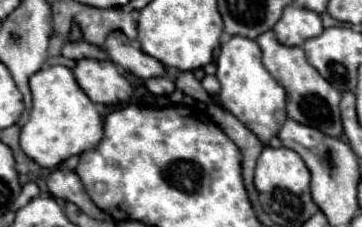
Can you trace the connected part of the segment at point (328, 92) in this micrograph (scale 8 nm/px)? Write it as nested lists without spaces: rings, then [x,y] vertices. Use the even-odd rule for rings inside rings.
[[[265,31],[263,35],[259,35],[257,45],[263,51],[263,65],[267,67],[267,71],[285,87],[287,93],[287,115],[303,125],[315,127],[331,137],[341,137],[343,127],[341,127],[341,119],[339,119],[339,101],[341,101],[341,93],[331,87],[331,83],[327,83],[319,71],[315,71],[315,67],[311,67],[311,63],[307,63],[305,59],[305,51],[301,47],[287,47],[281,45],[275,39],[273,31]]]

